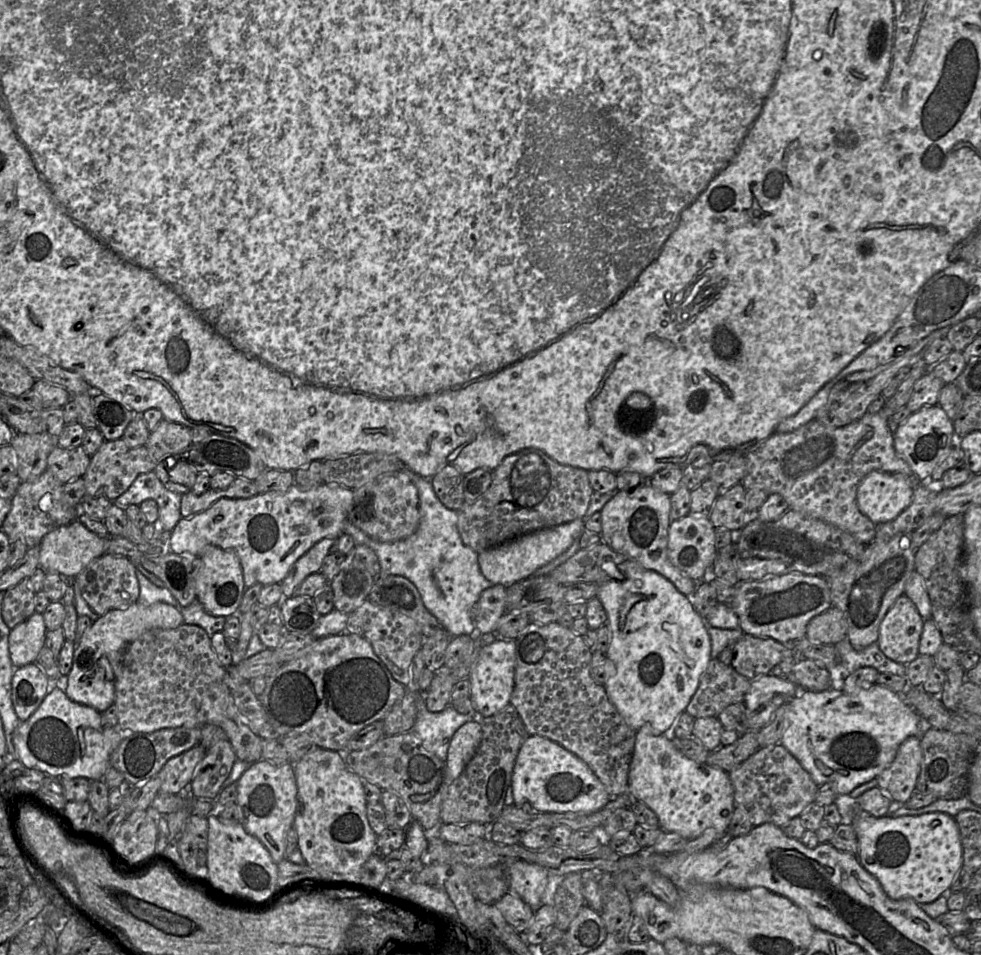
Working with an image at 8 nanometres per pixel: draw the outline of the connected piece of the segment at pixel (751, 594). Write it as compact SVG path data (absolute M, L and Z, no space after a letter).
M791 572L762 580L740 582L733 587L736 592L730 606L739 619L739 628L742 632L755 637L770 638L782 644L793 644L806 637L809 622L832 606L830 586L823 576Z

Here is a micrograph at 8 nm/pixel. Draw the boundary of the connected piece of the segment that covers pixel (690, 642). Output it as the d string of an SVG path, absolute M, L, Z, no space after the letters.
M632 559L625 561L626 579L598 584L597 597L607 613L611 630L611 643L606 653L609 678L604 688L606 694L635 731L649 726L658 733L669 733L678 716L685 712L695 694L701 675L711 658L711 640L705 620L698 614L689 598L661 574L643 568Z

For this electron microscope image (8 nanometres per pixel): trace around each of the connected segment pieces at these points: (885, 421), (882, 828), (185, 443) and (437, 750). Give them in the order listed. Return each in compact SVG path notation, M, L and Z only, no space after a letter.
M882 409L878 413L866 412L859 420L843 427L828 427L812 420L789 433L774 433L759 445L746 452L746 475L742 485L746 490L764 490L768 496L779 494L790 510L820 519L852 535L859 543L869 545L875 538L876 525L858 508L856 495L861 481L872 471L900 473L906 476L912 487L922 485L909 465L898 456L893 446L893 433L899 424L886 417Z
M859 811L852 822L858 839L857 859L861 866L874 877L883 892L892 900L911 899L917 904L932 903L948 894L957 872L963 866L963 849L955 818L942 812L919 816L874 817Z
M163 419L150 432L146 442L146 448L153 460L158 463L169 456L185 456L192 444L192 427Z
M418 694L416 720L413 731L424 748L445 763L450 741L460 726L474 721L470 715L456 711L450 705L441 712L430 712L425 705L425 694Z

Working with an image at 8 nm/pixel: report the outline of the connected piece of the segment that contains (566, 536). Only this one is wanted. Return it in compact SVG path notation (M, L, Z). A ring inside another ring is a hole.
M585 518L575 519L552 528L524 534L501 545L478 553L479 567L484 577L494 585L509 587L529 578L537 569L565 552L585 529Z

